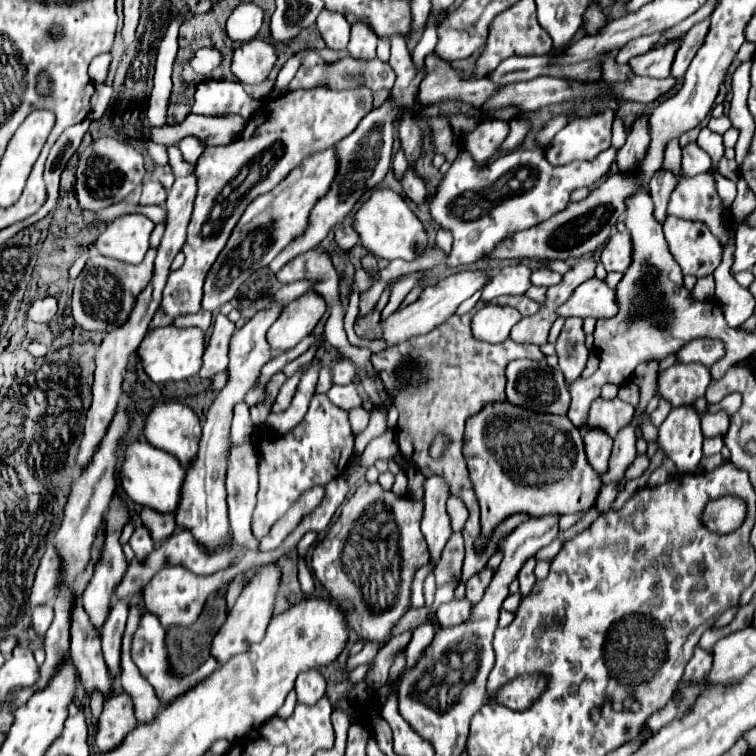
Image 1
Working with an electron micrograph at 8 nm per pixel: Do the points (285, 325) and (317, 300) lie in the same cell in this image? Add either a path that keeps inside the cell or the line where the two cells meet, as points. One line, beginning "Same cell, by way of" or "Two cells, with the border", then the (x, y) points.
Same cell, by way of (302, 312)

